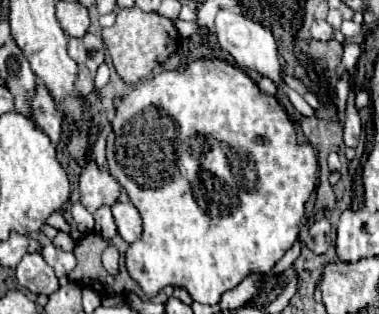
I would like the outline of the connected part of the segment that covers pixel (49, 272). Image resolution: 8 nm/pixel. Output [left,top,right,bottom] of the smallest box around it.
[17,252,59,294]

